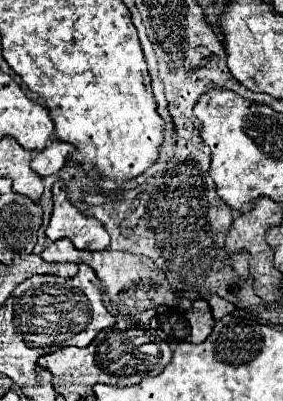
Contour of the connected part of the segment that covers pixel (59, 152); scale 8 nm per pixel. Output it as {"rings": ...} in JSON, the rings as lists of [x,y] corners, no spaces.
{"rings":[[[52,141],[44,151],[36,153],[36,157],[32,159],[32,169],[40,175],[40,177],[48,177],[48,175],[54,175],[58,173],[68,157],[74,153],[74,147],[70,143],[64,143],[64,141]]]}

